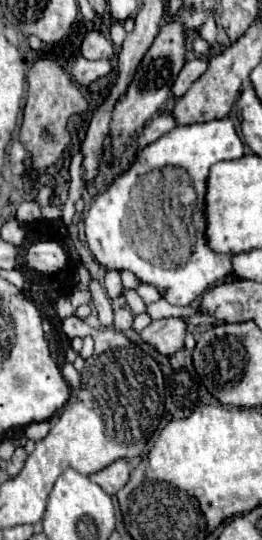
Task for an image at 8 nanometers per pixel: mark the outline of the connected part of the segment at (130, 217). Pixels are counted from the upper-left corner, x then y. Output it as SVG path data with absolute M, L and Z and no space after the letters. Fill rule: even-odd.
M230 118L172 128L168 134L137 152L131 167L94 200L84 220L90 252L108 270L134 272L140 282L154 286L174 306L190 306L212 286L222 284L228 278L238 278L232 270L232 258L236 254L216 254L206 242L206 222L202 220L204 208L196 208L194 216L198 216L200 222L196 224L194 220L192 228L190 218L196 206L196 194L200 206L206 202L210 166L242 156L244 144ZM178 166L188 170L194 186Z

